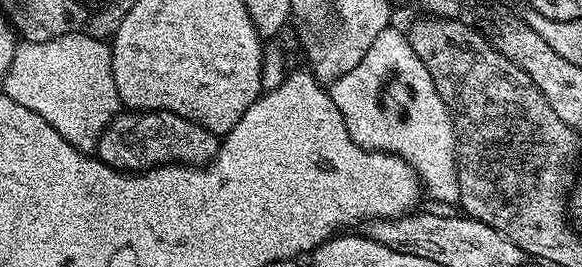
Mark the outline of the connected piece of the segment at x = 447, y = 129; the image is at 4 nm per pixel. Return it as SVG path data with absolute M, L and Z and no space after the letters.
M390 26L379 32L359 64L332 83L329 93L345 120L346 130L359 147L398 155L415 170L428 197L453 206L459 201L460 186L456 176L455 130L452 120L424 62L413 52L406 33L396 28Z

